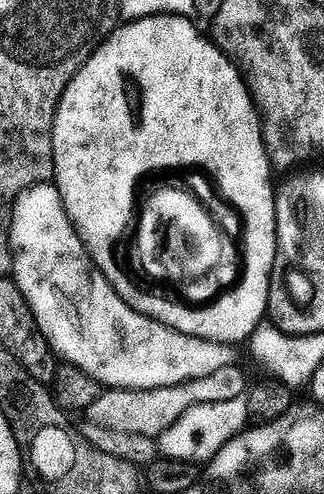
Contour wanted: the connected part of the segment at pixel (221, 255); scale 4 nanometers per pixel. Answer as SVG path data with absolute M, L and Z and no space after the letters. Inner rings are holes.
M145 16L142 20L135 20L132 22L122 23L122 28L102 46L101 49L94 51L90 55L89 59L85 61L85 65L81 67L78 72L73 75L73 80L67 86L67 90L63 94L61 99L61 105L57 108L57 117L53 123L53 161L55 162L55 170L53 171L53 180L56 183L59 194L61 195L61 201L65 207L65 212L69 216L70 222L73 224L73 229L79 234L79 238L85 244L85 250L89 253L89 259L95 267L100 270L107 278L107 282L111 282L111 286L119 294L119 298L123 298L123 302L127 302L127 306L134 308L139 314L144 316L150 316L153 320L158 320L161 324L166 324L168 328L173 328L176 332L182 332L188 336L198 336L204 340L214 340L215 342L223 342L224 344L235 344L238 346L244 345L246 341L250 339L253 332L259 327L260 324L266 319L269 310L269 282L273 279L273 263L277 257L277 198L275 195L275 183L273 184L272 176L275 175L274 169L269 163L269 155L265 149L265 143L261 137L261 120L257 115L257 109L253 107L253 97L249 94L249 88L241 78L240 72L234 67L232 60L228 60L221 52L221 49L213 43L212 39L208 35L205 36L199 29L193 25L192 19L184 16ZM145 206L153 206L159 210L159 214L165 214L163 218L167 222L177 222L183 226L183 294L195 302L199 308L202 308L202 312L185 312L177 306L175 302L175 296L173 296L173 288L171 288L171 276L175 276L179 288L181 288L181 244L163 244L163 240L159 242L157 236L127 236L127 228L135 222L135 220L141 220L141 214L139 212L131 212L131 208L145 208Z

